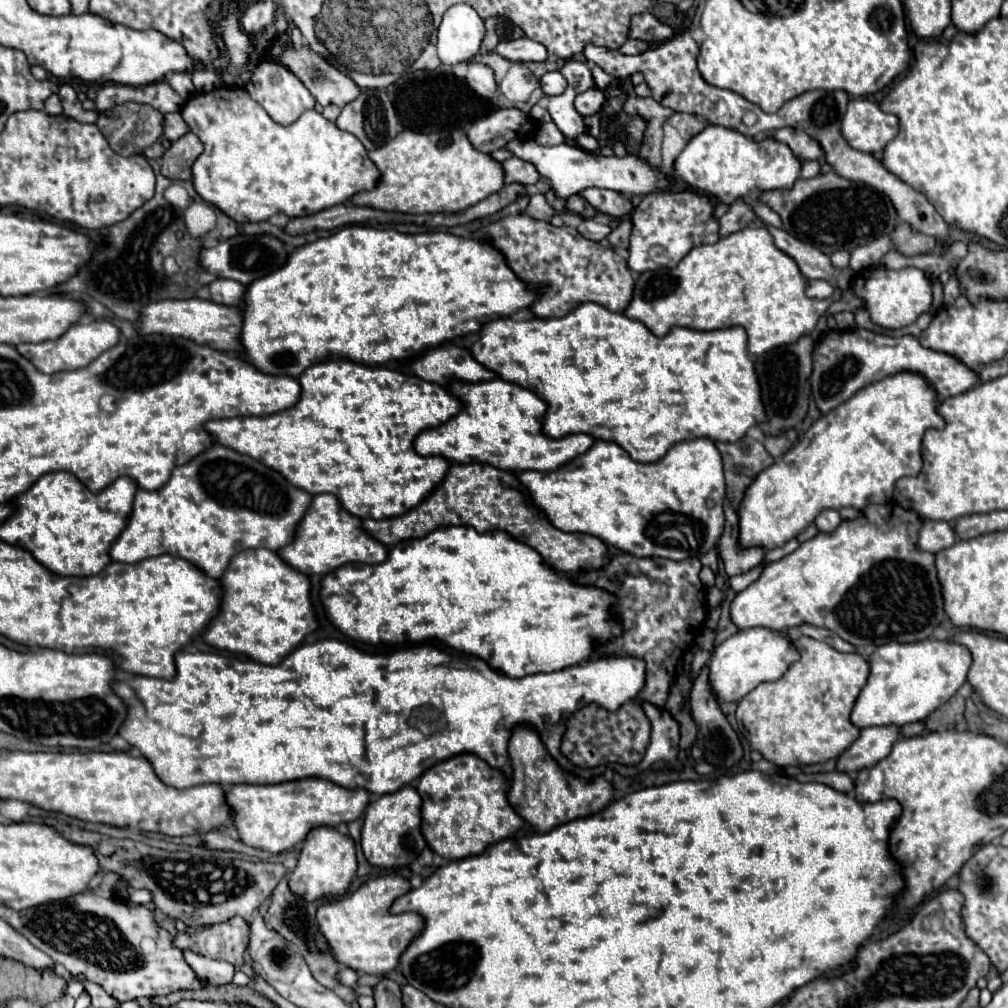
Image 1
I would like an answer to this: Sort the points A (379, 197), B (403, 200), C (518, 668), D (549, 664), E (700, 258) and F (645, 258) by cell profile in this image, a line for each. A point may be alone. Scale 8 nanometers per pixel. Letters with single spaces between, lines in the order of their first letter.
A B
C D
E
F

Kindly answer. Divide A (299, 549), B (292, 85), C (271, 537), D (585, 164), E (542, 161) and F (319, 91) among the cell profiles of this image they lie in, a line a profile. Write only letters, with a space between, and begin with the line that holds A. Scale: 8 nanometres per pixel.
A
B
C
D E
F

